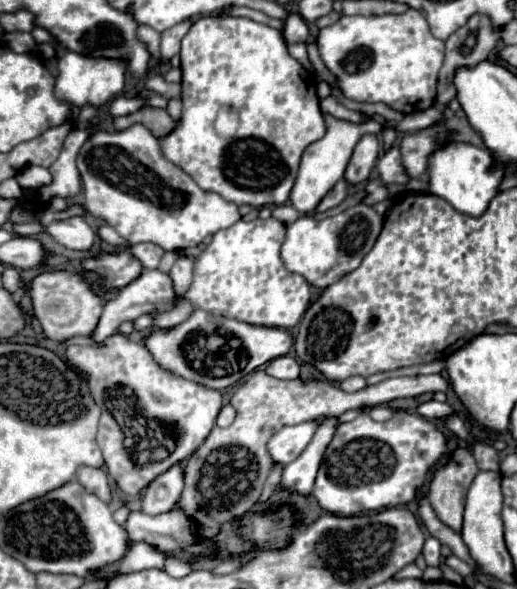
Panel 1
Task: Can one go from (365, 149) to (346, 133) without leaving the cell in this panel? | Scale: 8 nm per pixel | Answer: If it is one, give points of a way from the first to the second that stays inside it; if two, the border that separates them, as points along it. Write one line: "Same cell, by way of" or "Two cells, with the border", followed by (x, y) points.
Two cells, with the border (344, 177), (347, 165), (360, 138), (364, 134), (369, 133), (380, 136)

